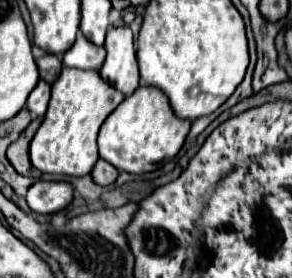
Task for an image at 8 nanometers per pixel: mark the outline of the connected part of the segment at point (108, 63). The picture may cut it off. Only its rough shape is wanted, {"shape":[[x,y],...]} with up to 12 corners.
{"shape":[[111,27],[101,77],[131,95],[139,87],[133,33]]}

